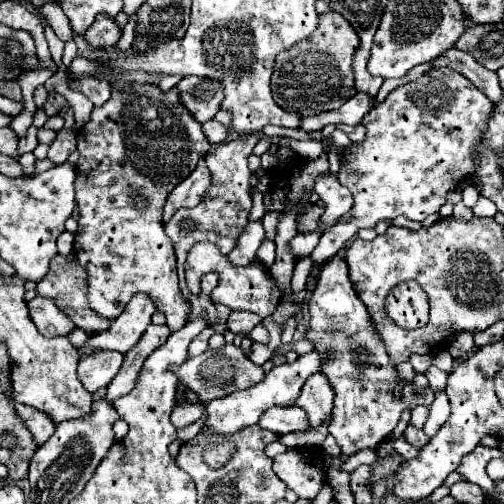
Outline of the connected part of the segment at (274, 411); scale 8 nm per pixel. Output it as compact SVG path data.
M289 406L289 408L269 408L261 420L259 420L261 428L267 428L275 434L289 434L289 432L297 432L297 430L309 430L309 422L307 422L307 414L305 410L301 410L299 406Z

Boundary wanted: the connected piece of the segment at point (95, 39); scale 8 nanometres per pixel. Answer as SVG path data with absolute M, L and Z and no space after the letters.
M97 16L93 26L85 32L85 42L93 48L109 48L115 46L115 42L121 38L121 28L117 28L113 18L107 16Z

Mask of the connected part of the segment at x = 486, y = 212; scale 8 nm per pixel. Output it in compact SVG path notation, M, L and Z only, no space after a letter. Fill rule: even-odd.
M483 196L477 200L477 204L471 210L473 210L475 216L495 216L497 214L497 206Z

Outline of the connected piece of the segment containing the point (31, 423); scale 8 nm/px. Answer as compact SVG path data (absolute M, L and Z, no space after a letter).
M17 404L17 414L21 414L21 420L25 422L25 428L33 434L33 440L37 442L37 446L41 446L43 442L47 442L51 438L55 426L47 414L43 414L31 406L25 406L25 404Z

